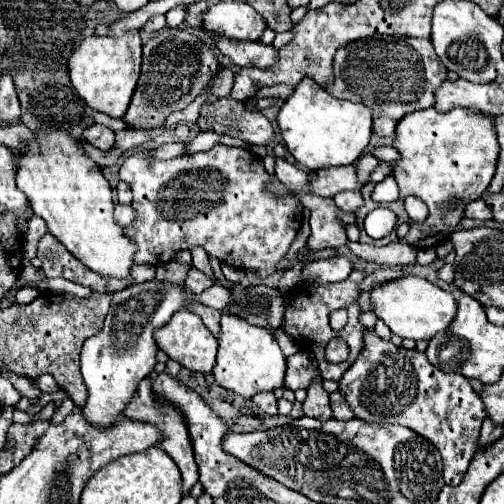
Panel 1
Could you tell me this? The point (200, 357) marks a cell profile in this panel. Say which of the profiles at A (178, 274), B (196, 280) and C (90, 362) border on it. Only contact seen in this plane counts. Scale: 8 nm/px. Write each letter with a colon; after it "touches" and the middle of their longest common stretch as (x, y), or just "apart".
A: apart
B: apart
C: touches (163, 326)

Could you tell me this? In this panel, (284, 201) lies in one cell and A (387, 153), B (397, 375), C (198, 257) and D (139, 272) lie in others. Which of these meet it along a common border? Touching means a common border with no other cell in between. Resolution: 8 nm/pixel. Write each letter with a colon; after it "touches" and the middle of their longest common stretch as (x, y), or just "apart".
A: apart
B: apart
C: touches (200, 247)
D: touches (146, 263)

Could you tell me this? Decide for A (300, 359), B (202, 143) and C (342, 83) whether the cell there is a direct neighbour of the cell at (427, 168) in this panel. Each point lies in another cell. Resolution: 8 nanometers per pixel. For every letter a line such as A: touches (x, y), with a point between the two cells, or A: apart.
A: apart
B: apart
C: touches (410, 112)

